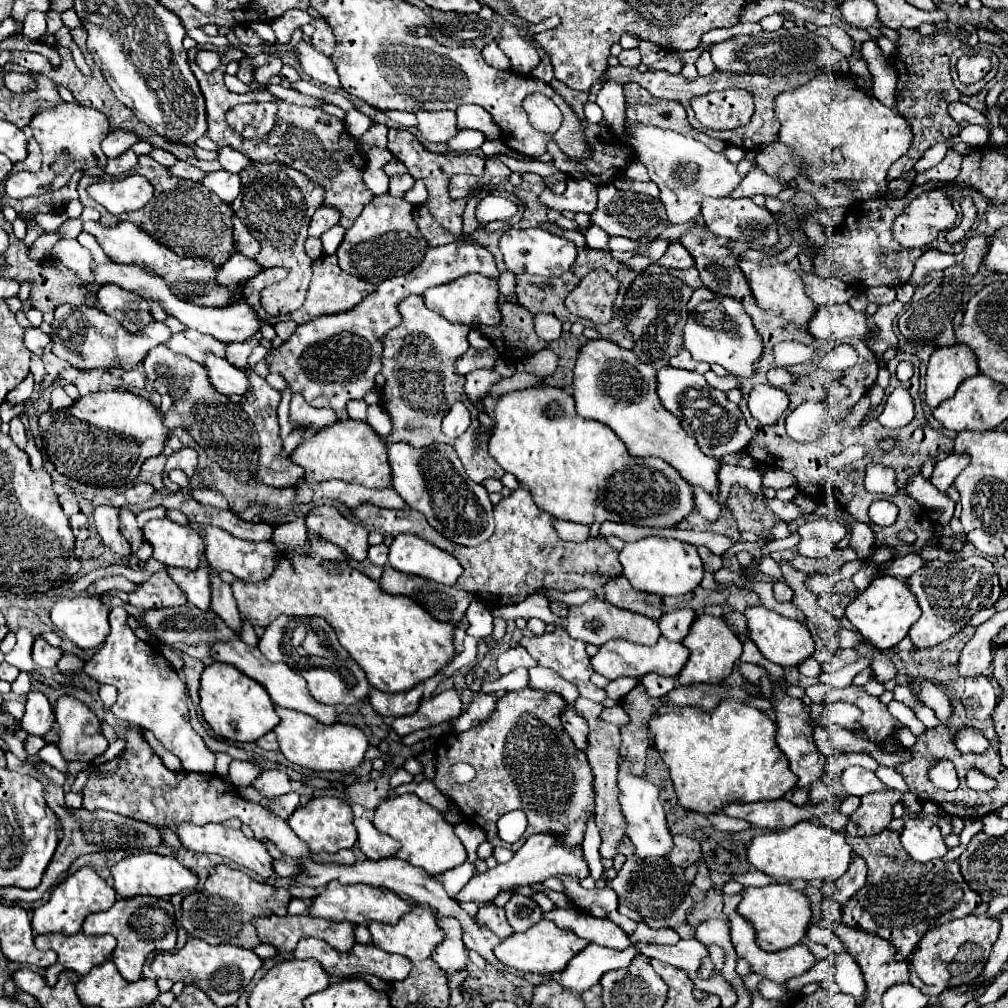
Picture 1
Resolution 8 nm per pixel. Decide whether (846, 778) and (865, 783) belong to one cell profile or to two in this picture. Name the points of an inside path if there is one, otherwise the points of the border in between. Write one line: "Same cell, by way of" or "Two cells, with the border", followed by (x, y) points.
Same cell, by way of (856, 781)

